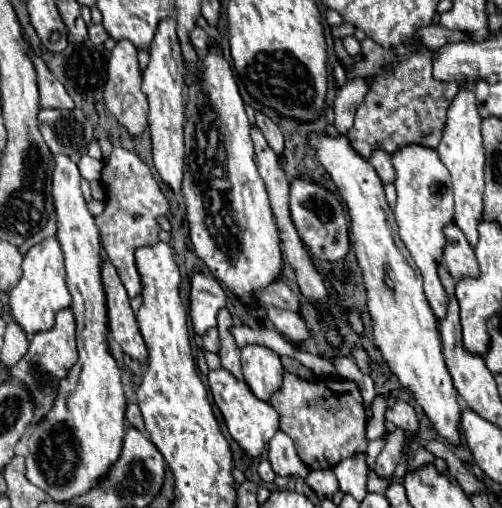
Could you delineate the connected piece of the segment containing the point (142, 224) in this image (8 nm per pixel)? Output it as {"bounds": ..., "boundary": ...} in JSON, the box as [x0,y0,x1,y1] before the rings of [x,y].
{"bounds":[96,147,170,297],"boundary":[[[114,147],[110,157],[104,161],[102,185],[106,191],[106,207],[104,213],[96,217],[100,241],[110,263],[116,267],[128,295],[134,297],[142,291],[142,279],[136,269],[134,253],[140,247],[150,247],[160,241],[158,235],[162,229],[158,225],[158,217],[166,217],[170,213],[170,201],[162,193],[160,183],[152,175],[150,167],[134,151],[124,147]]]}

